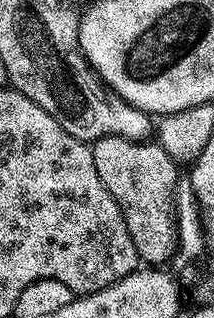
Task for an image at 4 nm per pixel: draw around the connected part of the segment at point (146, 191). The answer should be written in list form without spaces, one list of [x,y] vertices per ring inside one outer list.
[[[101,137],[90,144],[90,148],[93,165],[97,165],[97,177],[101,177],[101,185],[105,185],[105,189],[109,189],[109,193],[117,201],[125,217],[129,237],[133,237],[133,249],[137,249],[140,260],[147,265],[167,265],[171,258],[176,258],[179,249],[177,192],[181,186],[180,168],[171,160],[169,153],[165,153],[158,141],[138,143],[125,137]]]

